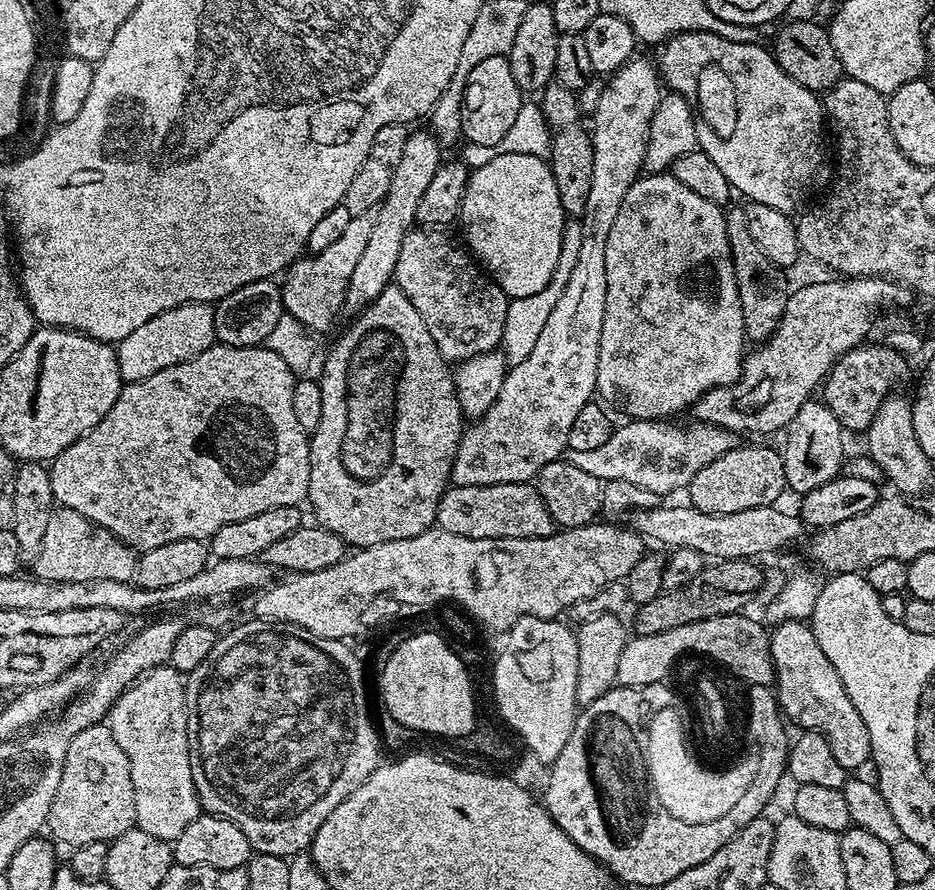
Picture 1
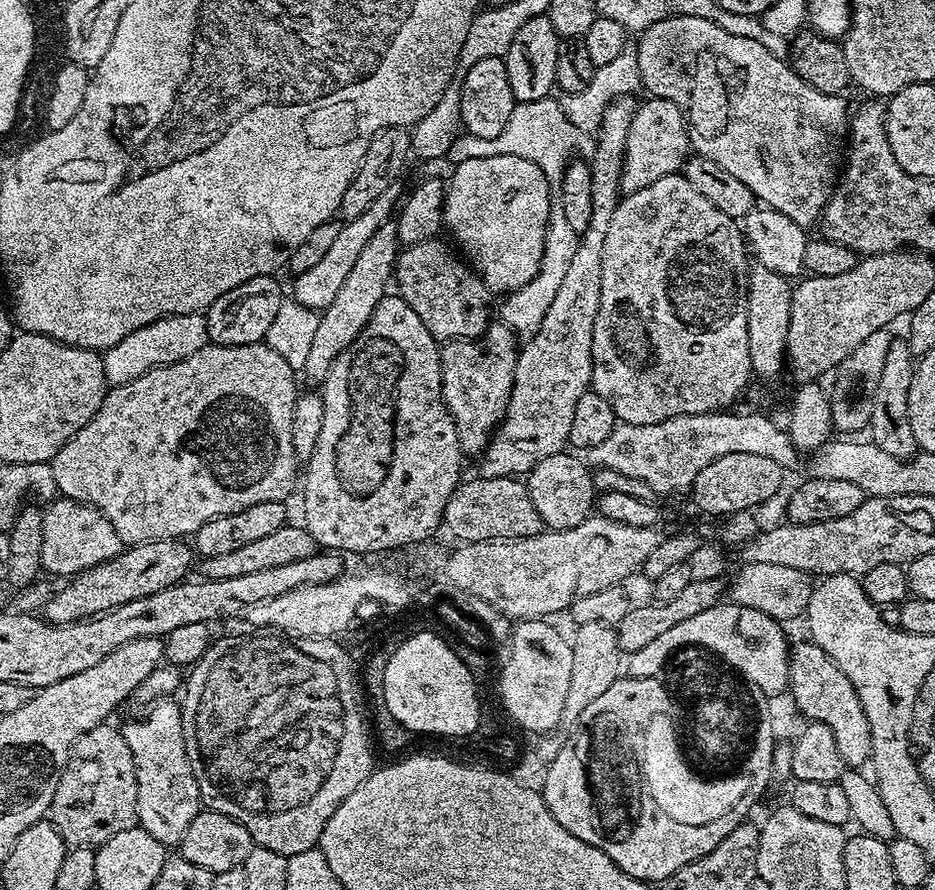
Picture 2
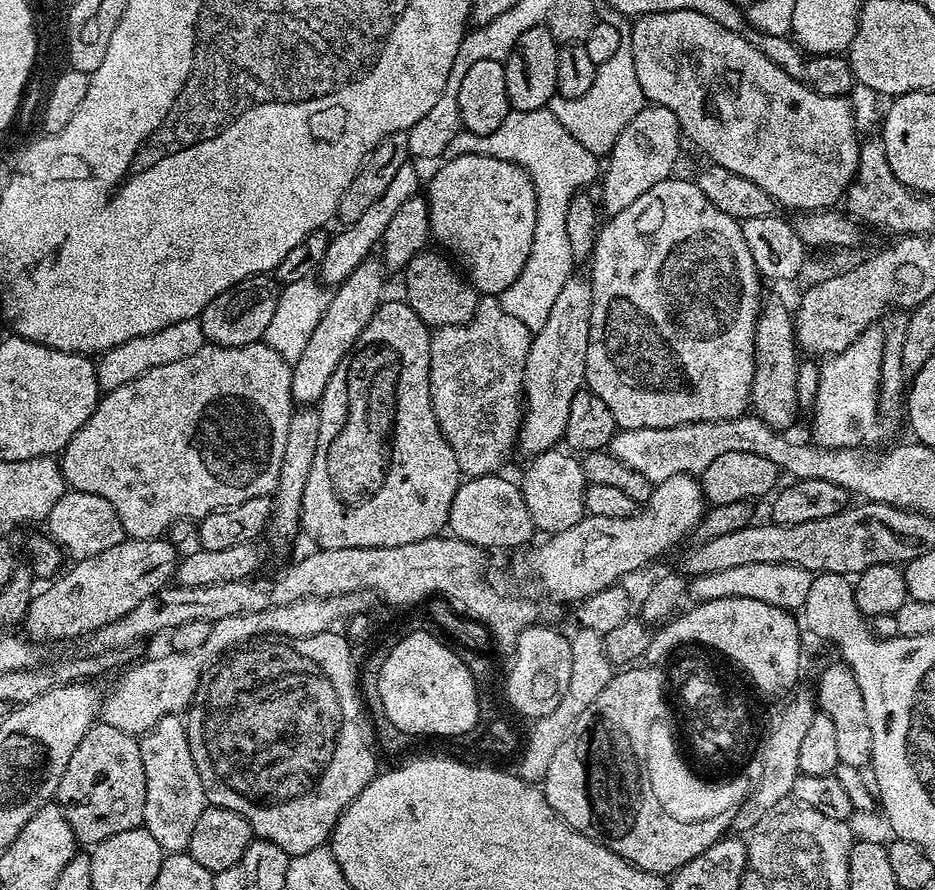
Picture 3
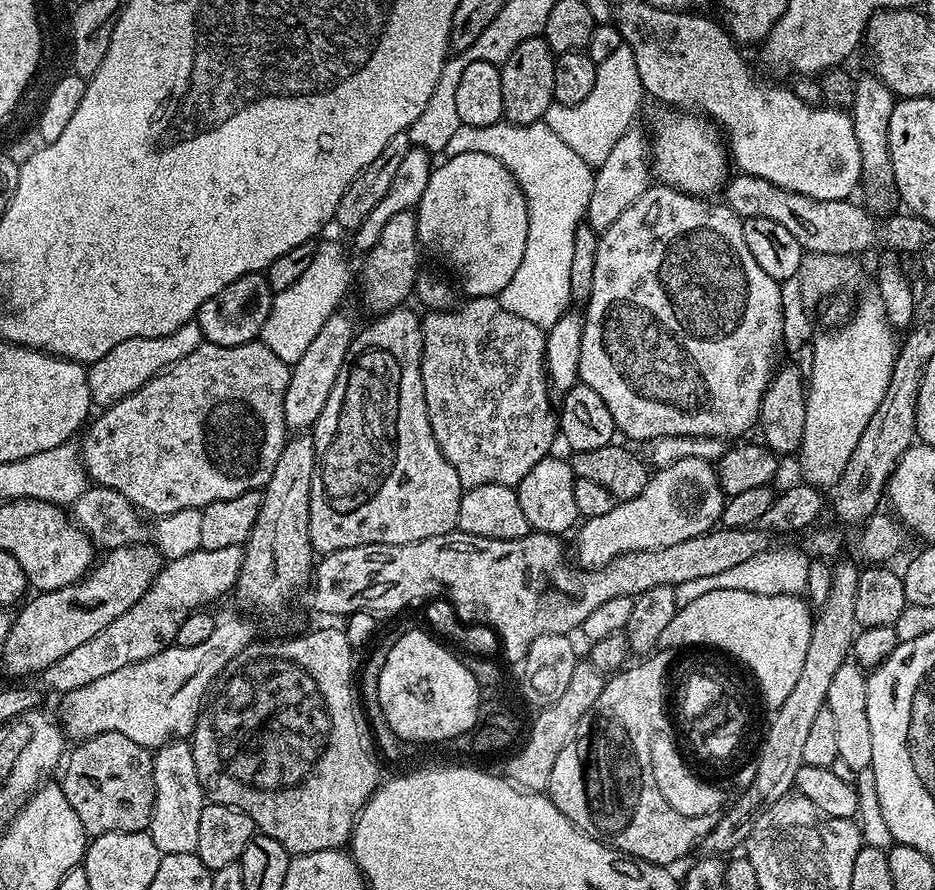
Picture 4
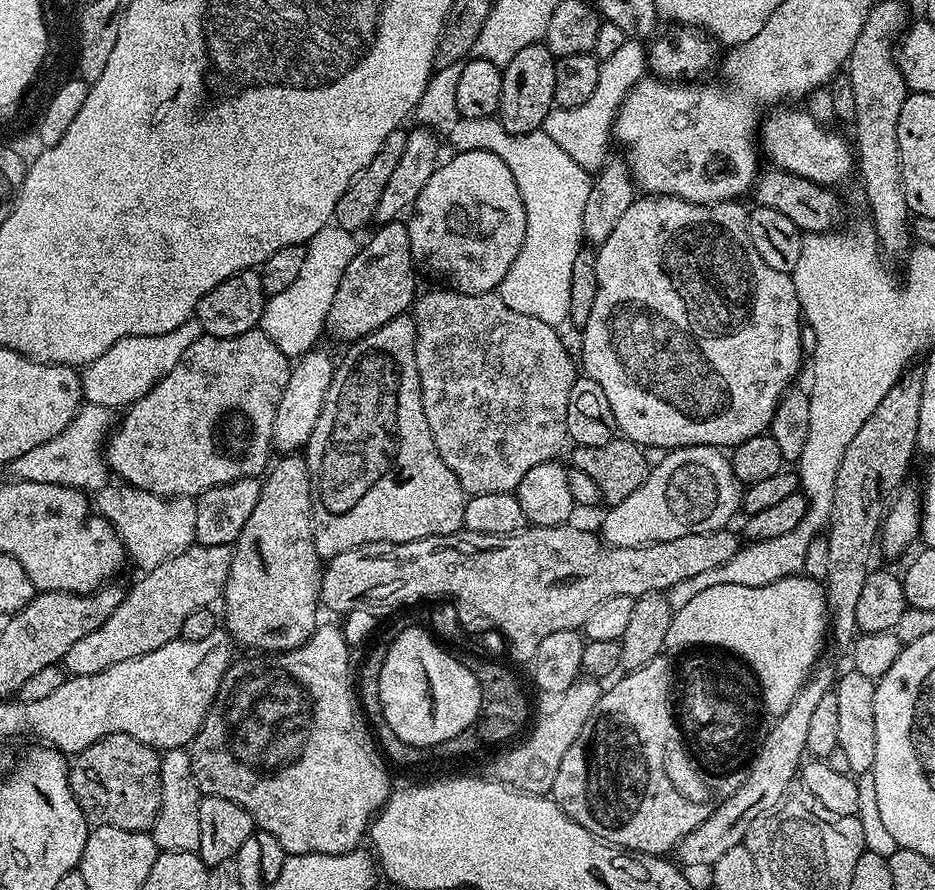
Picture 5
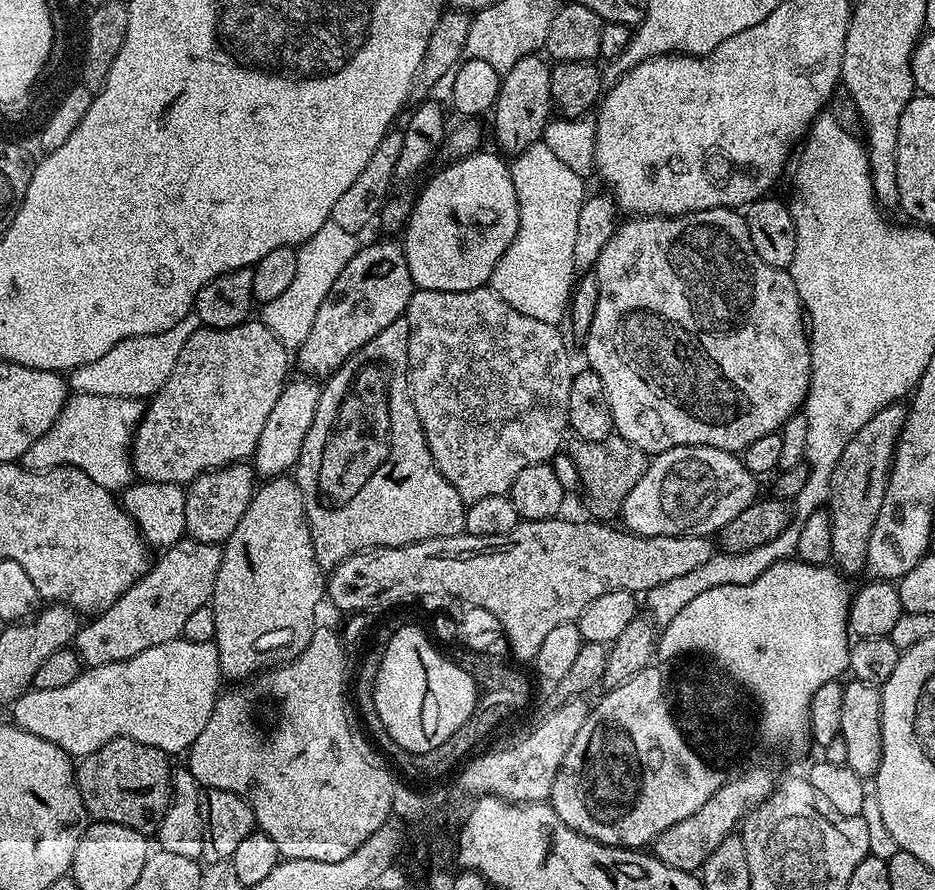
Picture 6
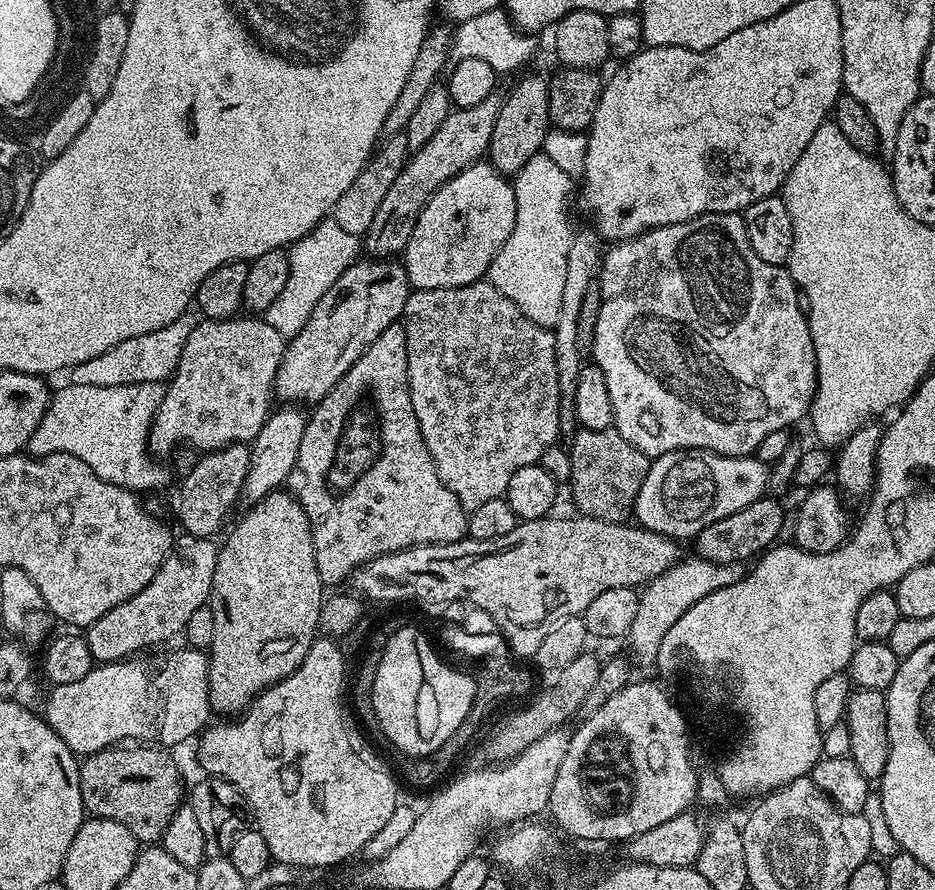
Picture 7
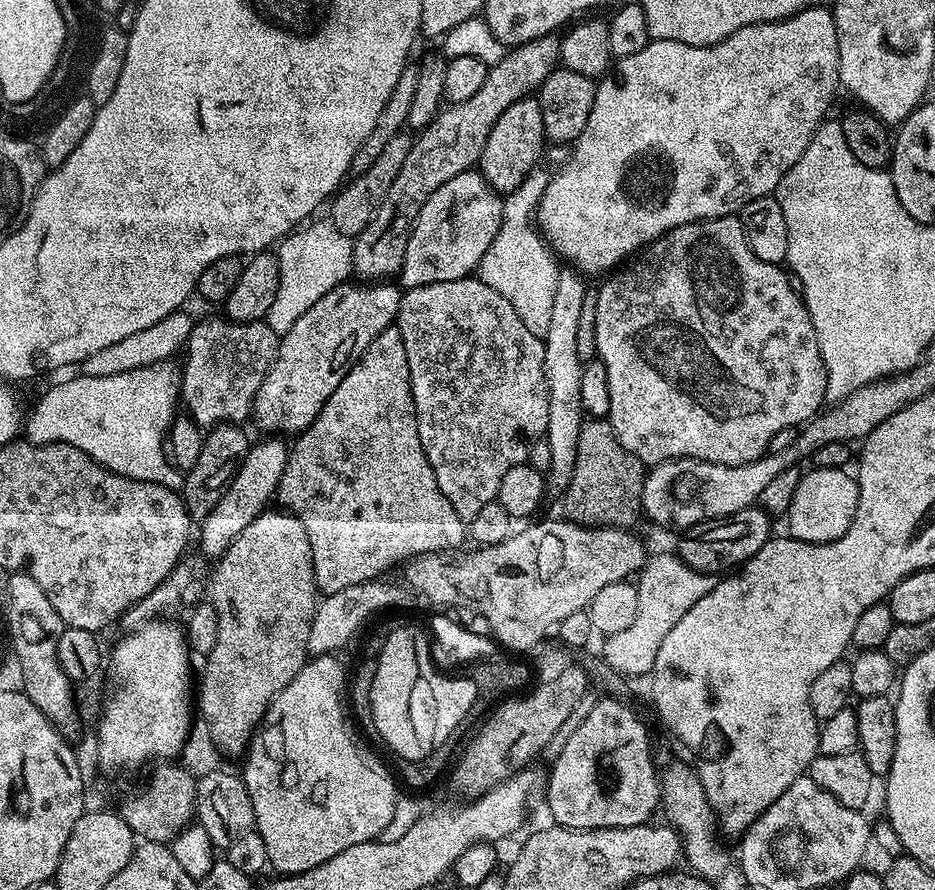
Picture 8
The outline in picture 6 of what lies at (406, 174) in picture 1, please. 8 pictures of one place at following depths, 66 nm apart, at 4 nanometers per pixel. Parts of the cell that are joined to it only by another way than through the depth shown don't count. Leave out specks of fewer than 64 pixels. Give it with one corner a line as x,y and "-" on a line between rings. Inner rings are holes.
300,374
289,379
284,385
282,394
278,394
278,402
266,417
266,426
262,430
262,438
258,440
254,467
257,477
271,478
291,473
302,454
302,442
306,442
306,434
310,434
310,426
314,422
314,414
318,410
321,385
313,377

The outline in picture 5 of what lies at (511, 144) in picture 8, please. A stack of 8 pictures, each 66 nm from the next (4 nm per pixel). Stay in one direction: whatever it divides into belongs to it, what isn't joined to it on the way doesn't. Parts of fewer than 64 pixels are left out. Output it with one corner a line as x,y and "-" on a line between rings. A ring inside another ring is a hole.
541,42
526,46
515,58
502,70
502,94
500,95
500,111
498,119
506,130
510,130
516,136
527,132
537,131
543,125
546,114
552,107
556,95
554,94
554,70
557,57
553,56
547,44

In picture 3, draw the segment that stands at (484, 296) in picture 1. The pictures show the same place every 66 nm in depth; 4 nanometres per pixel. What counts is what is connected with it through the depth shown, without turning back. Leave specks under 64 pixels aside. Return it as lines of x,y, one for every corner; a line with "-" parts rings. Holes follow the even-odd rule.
432,251
420,252
414,258
410,258
410,262
403,268
403,299
414,310
414,314
422,318
422,322
428,325
429,329
435,330
442,326
470,322
470,318
474,318
478,303
476,289
457,271
451,259
445,258
439,251
436,251
437,253

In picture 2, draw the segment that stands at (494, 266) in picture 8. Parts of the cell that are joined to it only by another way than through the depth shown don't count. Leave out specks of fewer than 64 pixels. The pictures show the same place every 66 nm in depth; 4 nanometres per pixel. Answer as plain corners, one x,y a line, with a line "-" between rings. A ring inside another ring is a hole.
547,96
534,102
517,102
514,114
506,121
506,127
498,138
478,138
461,134
457,136
454,146
450,146
446,160
449,165
461,164
470,158
490,158
498,154
514,154
514,158
526,158
526,162
534,162
538,170
550,182
558,182
564,177
568,164
579,153
581,157
591,158
596,152
596,141
589,133
578,130
570,118
566,118
564,105
559,99
-
553,210
546,226
546,242
538,274
534,274
534,278
530,278
530,282
517,292
507,293
501,299
504,300
501,304
499,301
499,323
506,325
521,341
527,342
530,338
534,338
534,334
538,334
538,326
542,326
542,318
546,318
546,310
550,310
550,302
554,302
554,297
565,278
566,269
570,267
570,262
574,258
577,239
578,233
570,230
564,215
559,210

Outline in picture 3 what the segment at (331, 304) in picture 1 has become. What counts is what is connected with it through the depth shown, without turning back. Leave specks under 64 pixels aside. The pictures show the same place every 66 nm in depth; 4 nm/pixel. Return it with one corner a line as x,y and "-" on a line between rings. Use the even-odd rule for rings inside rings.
412,162
401,166
394,173
390,186
386,186
385,192
362,213
362,218
358,218
358,222
341,227
339,229
341,232
329,239
326,254
322,258
318,269
318,276
321,281
332,286
341,284
363,260
369,259
375,253
372,252
375,248
377,251
378,245
383,241
386,234
386,225
394,218
395,212
404,203
410,202
410,198
414,198
421,191
422,180
420,184
420,176
416,173
415,166
417,167

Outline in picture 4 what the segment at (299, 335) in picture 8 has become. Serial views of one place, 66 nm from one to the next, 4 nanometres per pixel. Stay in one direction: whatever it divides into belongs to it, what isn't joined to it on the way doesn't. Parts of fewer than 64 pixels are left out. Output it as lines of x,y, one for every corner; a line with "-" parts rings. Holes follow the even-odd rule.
415,211
394,214
390,222
386,222
386,227
382,229
382,235
378,237
378,242
363,257
364,265
358,268
358,280
364,283
364,288
368,291
368,297
364,304
372,311
372,314
383,314
389,312
391,308
401,307
405,303
407,296
413,295
420,256
422,249
420,241
416,239
418,234
418,222

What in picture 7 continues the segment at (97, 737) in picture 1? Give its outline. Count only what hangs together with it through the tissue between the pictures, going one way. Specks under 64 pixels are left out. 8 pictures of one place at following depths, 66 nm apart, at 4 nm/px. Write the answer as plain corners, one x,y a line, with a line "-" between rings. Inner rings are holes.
113,746
110,748
103,748
100,752
94,752
91,756
83,757
80,765
80,789
82,790
82,802
84,803
85,813
102,820
122,822
122,826
126,826
126,830
130,830
130,834
134,834
141,845
152,846
157,842
163,841
166,826
170,826
170,818
174,818
174,814
182,806
183,800
180,799
182,799
183,796
185,799
186,796
186,784
184,788
183,782
180,781
180,768
176,765
175,758
168,752
171,751
165,750
160,746

